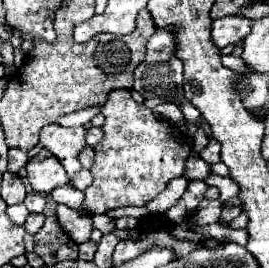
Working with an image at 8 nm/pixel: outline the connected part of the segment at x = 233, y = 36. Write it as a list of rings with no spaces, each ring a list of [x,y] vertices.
[[[224,16],[212,22],[212,40],[218,48],[236,44],[250,34],[252,20],[246,16]]]

